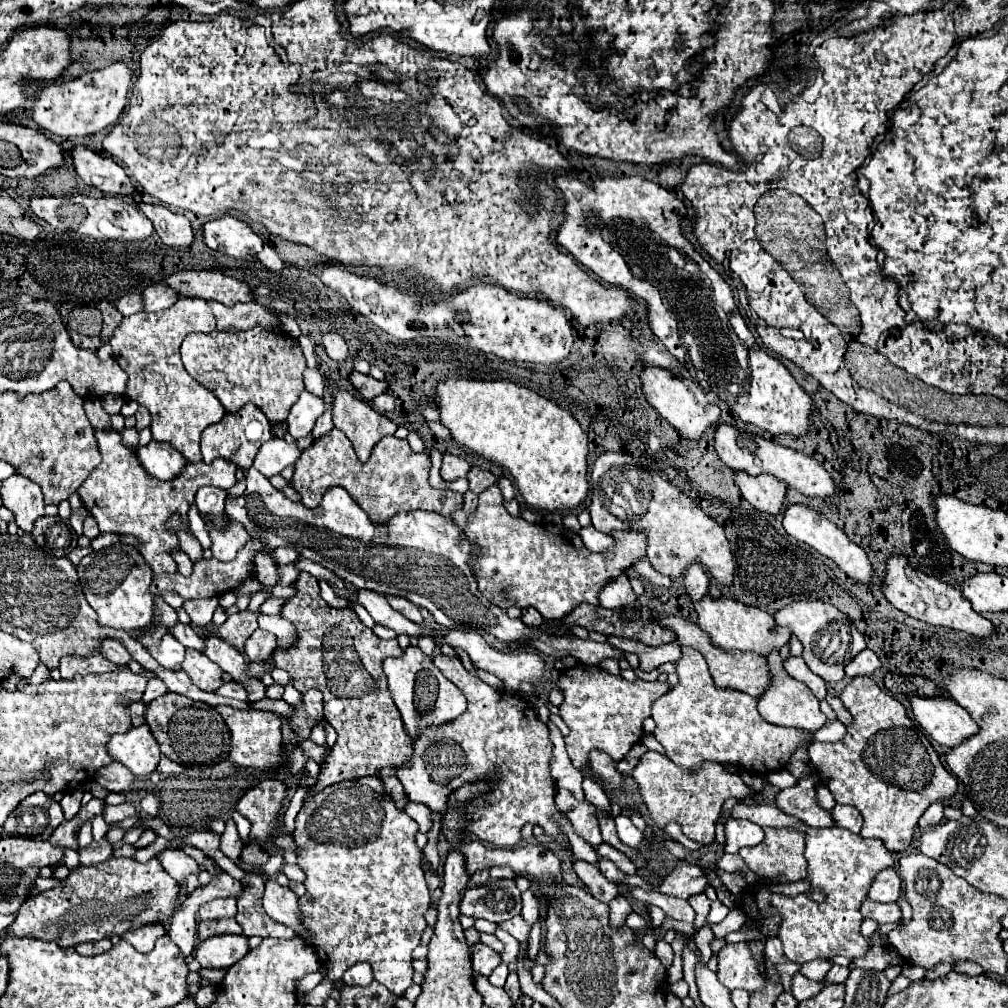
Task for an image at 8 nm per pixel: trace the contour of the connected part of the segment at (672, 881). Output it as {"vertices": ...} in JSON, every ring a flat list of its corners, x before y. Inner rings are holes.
{"vertices":[[678,859,676,867,668,873,668,877,660,883,660,893,672,895,678,899,688,899,696,893,702,893,708,885,704,877,704,869,690,865,686,859]]}

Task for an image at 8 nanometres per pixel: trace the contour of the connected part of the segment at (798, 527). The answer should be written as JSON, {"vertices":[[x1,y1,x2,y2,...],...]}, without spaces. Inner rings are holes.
{"vertices":[[792,505,784,511,784,529,788,535,792,535,796,541,800,543,806,543,810,547,814,547,818,553,826,555,828,559,832,559,848,577,852,579,860,579,860,581,866,581,872,585,876,573,874,573,874,567,866,555,866,551,862,547,858,547,854,541,850,541,846,537,846,533,836,527,832,521,828,521,822,513,818,511,812,511,808,509,806,505]]}

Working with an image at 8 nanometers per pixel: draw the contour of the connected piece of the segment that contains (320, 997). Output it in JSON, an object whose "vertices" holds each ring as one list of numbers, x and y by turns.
{"vertices":[[378,775,344,779,312,793,304,801,294,827,294,841,300,847,298,867,306,873,306,893,300,897,300,911,302,921,306,921,306,927,314,933,312,947,318,961,328,969,322,983,304,997,304,1003,324,1005,334,983,358,961,368,961,374,969,374,979,386,985,394,995,404,995,404,991,414,983,412,951,420,945,420,935,426,929,424,913,430,907,430,895,422,871,422,851,414,839,416,833,418,823,394,805,394,799,386,793]]}

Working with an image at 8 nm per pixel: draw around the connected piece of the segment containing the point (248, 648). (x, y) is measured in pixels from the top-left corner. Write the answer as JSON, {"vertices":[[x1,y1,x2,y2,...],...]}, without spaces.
{"vertices":[[256,629,246,641,244,651,250,661,268,661,274,653,274,645,276,645,276,637,272,633]]}

